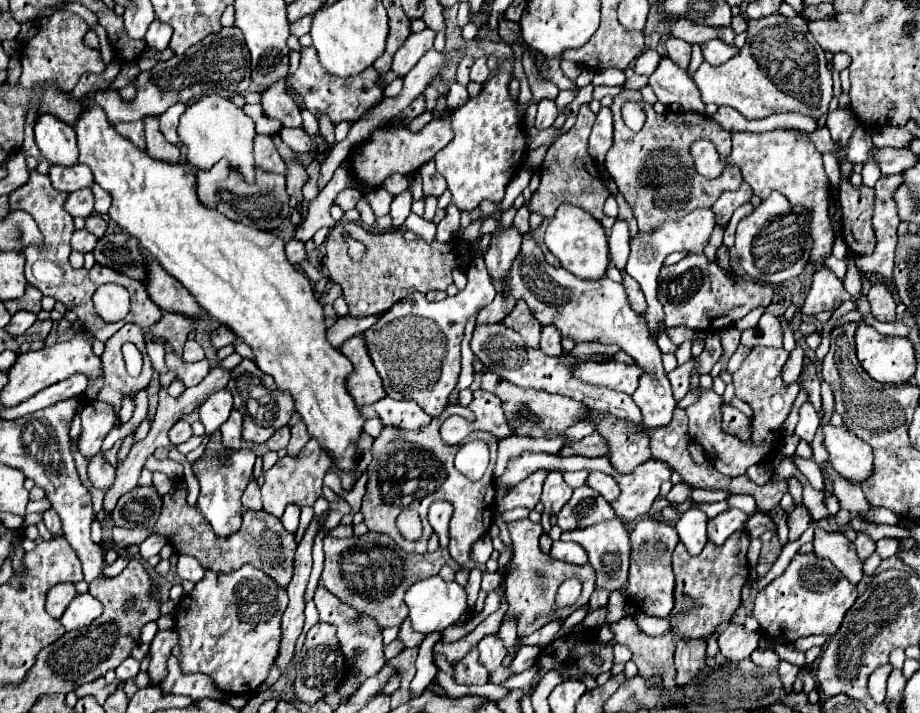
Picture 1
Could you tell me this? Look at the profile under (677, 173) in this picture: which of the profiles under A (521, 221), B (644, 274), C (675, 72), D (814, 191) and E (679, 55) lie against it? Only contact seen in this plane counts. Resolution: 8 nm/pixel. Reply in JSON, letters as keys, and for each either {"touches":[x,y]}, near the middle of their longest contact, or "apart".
{"A":"apart","B":{"touches":[673,220]},"C":{"touches":[695,112]},"D":{"touches":[738,169]},"E":"apart"}

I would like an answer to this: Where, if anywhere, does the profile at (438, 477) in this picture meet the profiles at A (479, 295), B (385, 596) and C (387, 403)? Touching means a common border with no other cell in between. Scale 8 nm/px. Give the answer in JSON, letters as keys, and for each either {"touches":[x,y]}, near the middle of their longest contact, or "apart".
{"A":{"touches":[442,412]},"B":{"touches":[397,543]},"C":{"touches":[410,430]}}

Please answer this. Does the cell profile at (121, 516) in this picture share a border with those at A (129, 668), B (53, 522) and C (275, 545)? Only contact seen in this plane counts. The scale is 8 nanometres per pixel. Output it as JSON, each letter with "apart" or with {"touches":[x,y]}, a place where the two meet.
{"A":"apart","B":"apart","C":{"touches":[142,527]}}

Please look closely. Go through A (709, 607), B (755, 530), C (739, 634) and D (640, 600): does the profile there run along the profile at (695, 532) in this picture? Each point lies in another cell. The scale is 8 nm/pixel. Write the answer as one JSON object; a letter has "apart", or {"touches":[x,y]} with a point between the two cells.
{"A":{"touches":[689,553]},"B":"apart","C":"apart","D":{"touches":[676,532]}}

